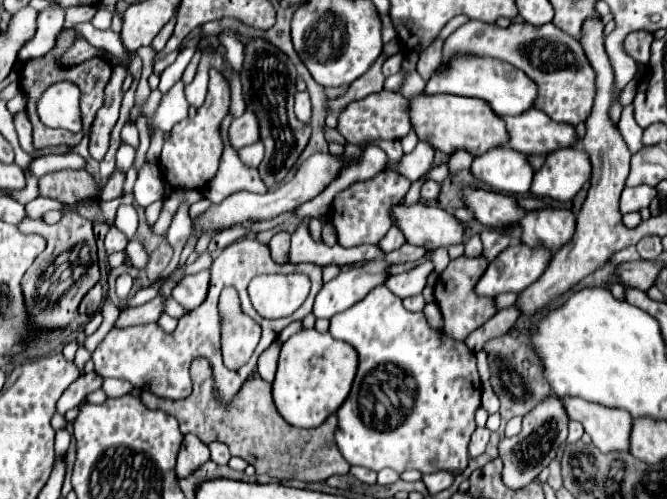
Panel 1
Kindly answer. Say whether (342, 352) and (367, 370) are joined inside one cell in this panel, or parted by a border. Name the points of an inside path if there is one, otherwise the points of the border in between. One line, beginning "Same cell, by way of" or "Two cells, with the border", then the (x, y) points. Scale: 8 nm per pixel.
Two cells, with the border (328, 332), (337, 340), (352, 345), (358, 352), (359, 357), (358, 370), (350, 394), (336, 414)

